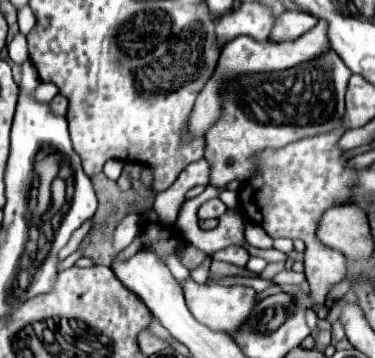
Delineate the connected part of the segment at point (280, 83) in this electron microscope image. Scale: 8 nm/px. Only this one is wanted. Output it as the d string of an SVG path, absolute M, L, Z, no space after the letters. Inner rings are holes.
M325 51L323 55L305 61L297 67L285 69L285 71L271 71L271 73L249 73L239 75L221 85L221 117L217 123L213 123L205 133L205 159L211 167L209 173L209 185L217 187L221 193L221 201L227 207L237 207L237 193L229 191L227 185L231 181L245 181L253 175L255 163L253 155L257 151L263 151L265 147L281 147L291 141L297 141L301 137L327 133L329 129L335 129L341 123L341 117L345 113L345 85L351 77L351 69L345 67L341 57L335 51Z

